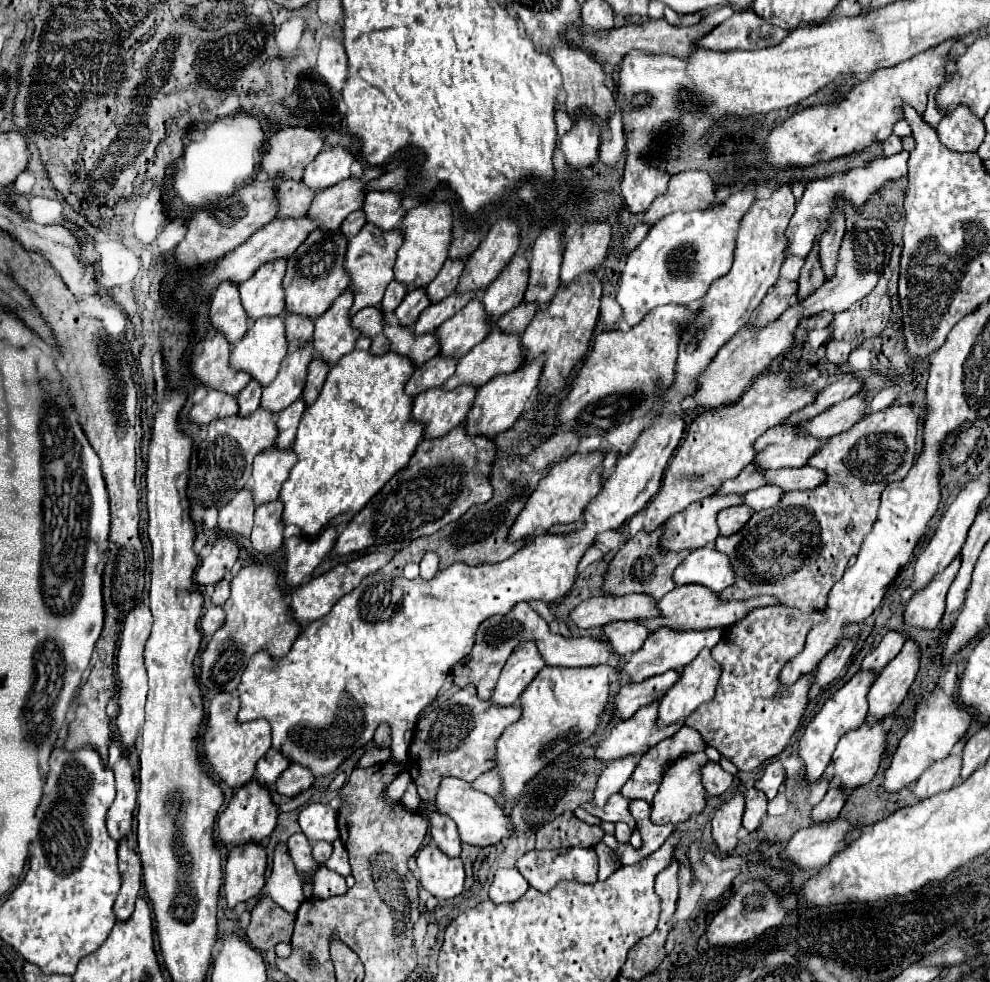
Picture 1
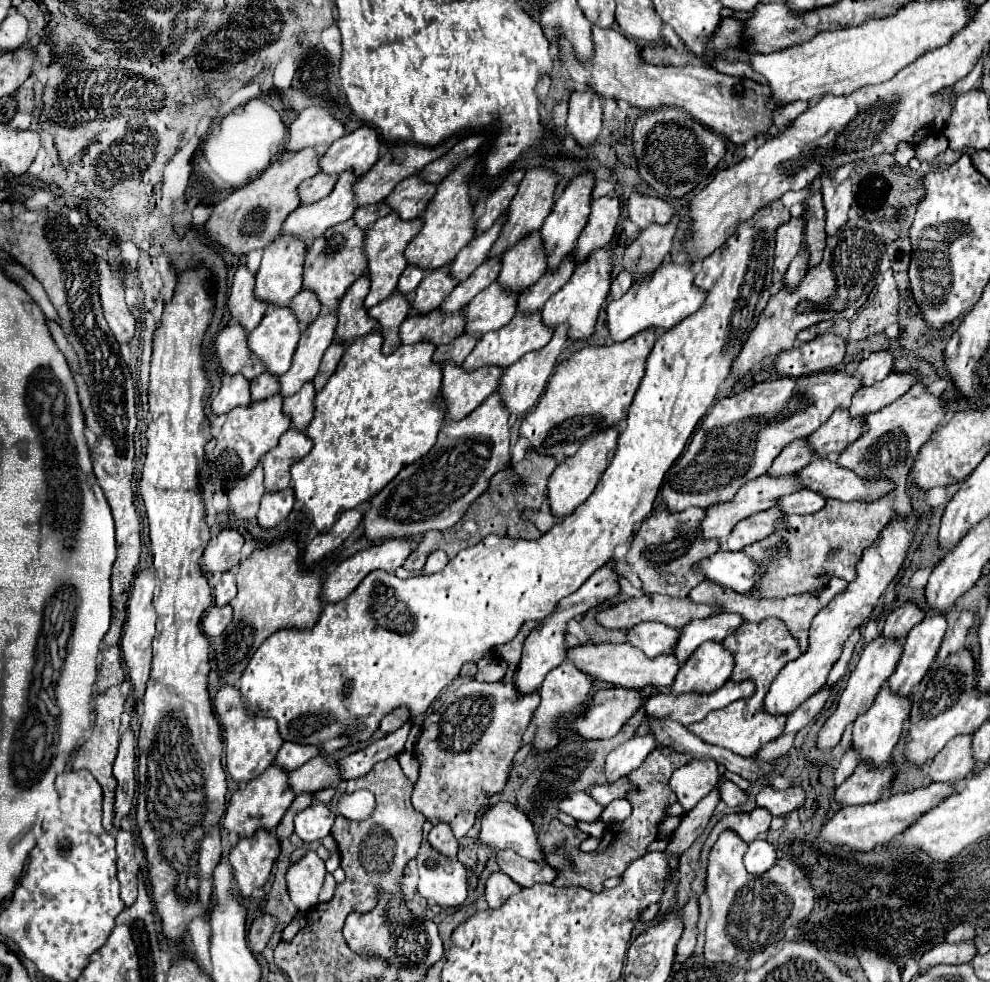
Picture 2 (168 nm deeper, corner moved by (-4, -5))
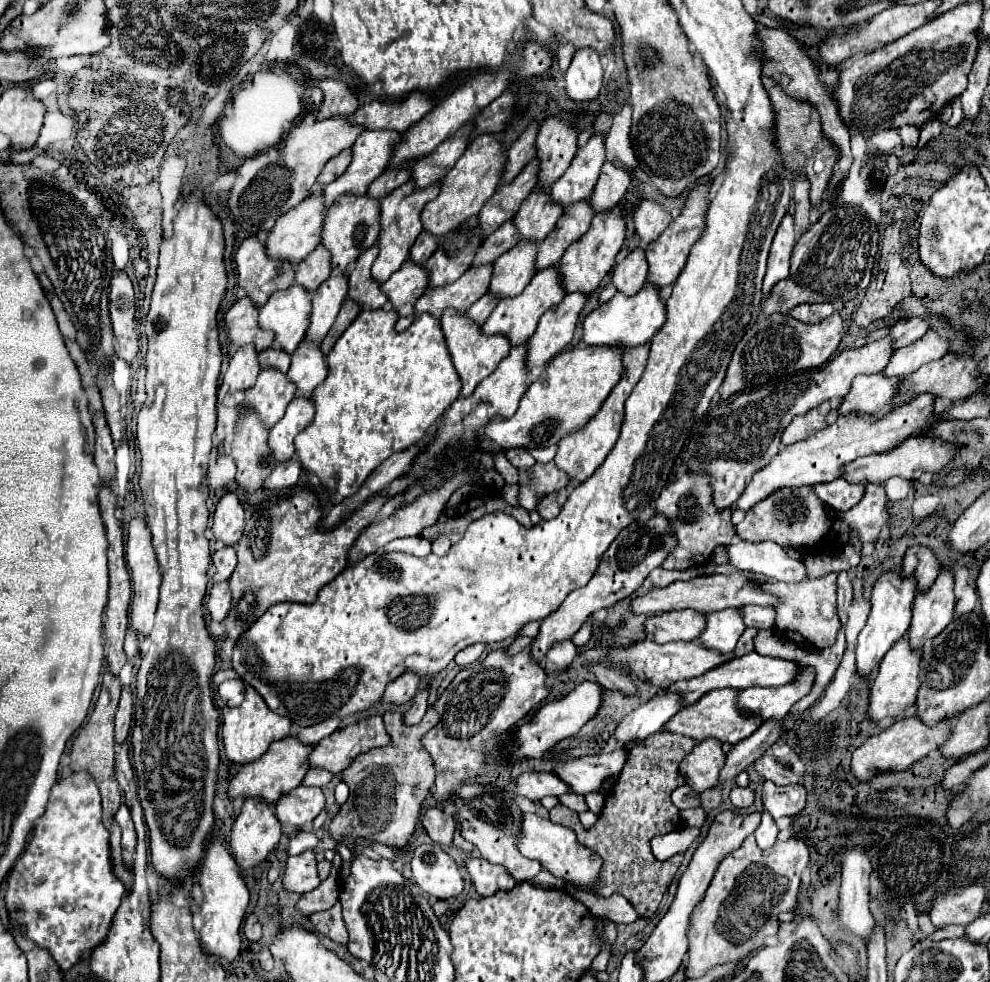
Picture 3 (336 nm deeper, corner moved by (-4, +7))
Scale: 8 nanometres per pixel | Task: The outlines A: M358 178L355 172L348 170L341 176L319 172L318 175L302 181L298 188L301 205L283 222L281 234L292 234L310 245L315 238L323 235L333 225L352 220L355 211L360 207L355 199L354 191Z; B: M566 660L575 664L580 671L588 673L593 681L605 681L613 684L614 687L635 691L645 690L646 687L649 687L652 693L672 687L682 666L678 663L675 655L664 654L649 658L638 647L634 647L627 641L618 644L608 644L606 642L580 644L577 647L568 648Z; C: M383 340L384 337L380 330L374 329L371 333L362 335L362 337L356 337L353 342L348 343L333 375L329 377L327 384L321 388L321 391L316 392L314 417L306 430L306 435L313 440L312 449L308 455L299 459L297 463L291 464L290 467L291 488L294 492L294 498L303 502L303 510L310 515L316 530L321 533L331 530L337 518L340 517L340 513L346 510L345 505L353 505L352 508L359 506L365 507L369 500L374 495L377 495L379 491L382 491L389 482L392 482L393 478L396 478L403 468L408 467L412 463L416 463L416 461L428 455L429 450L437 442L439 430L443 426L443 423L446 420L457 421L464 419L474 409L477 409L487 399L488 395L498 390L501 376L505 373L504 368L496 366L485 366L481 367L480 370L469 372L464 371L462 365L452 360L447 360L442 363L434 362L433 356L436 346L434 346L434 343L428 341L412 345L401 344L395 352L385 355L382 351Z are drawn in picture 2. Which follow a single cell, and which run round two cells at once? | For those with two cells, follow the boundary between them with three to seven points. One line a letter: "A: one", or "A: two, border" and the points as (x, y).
A: two, border (340, 176), (332, 189), (324, 197), (308, 204), (301, 204)
B: one
C: two, border (441, 363), (441, 393), (445, 404), (444, 417), (446, 419)

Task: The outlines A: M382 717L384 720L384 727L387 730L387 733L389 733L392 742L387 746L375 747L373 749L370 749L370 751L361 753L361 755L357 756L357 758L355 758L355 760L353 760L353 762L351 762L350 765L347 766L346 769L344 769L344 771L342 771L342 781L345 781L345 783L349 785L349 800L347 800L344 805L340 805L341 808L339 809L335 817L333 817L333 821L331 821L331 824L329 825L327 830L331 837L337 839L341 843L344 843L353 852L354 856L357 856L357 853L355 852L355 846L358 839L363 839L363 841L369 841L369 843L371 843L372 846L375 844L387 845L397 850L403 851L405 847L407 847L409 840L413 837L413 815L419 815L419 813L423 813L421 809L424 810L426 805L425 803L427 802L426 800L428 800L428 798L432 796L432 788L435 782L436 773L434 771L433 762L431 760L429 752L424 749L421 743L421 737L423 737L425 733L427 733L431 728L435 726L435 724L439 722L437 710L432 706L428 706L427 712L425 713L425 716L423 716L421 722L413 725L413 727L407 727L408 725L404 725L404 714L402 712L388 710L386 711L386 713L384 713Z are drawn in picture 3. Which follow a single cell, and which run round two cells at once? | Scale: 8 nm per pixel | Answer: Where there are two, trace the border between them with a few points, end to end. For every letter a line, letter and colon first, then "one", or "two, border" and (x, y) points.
A: one

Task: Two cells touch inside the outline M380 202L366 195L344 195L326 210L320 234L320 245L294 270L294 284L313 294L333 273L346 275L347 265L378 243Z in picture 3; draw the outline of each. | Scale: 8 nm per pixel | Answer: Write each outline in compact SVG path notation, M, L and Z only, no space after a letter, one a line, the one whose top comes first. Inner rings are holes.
M344 195L326 210L320 234L320 244L330 254L330 266L333 273L346 275L347 265L378 243L380 233L380 202L366 195Z
M321 244L317 245L308 258L296 267L294 273L294 284L313 294L333 274L330 266L330 254Z

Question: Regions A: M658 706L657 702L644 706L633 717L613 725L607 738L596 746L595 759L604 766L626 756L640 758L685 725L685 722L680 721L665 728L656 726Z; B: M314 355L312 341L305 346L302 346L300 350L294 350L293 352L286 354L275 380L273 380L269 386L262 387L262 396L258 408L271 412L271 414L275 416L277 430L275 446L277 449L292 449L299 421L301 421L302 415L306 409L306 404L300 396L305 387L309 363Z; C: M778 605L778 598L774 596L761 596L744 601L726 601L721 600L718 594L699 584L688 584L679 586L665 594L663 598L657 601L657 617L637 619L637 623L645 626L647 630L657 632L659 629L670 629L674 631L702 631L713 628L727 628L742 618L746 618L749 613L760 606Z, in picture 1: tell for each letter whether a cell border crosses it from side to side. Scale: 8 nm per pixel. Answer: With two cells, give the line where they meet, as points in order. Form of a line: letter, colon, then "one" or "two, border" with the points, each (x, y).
A: one
B: two, border (299, 398), (279, 411), (275, 416)
C: one

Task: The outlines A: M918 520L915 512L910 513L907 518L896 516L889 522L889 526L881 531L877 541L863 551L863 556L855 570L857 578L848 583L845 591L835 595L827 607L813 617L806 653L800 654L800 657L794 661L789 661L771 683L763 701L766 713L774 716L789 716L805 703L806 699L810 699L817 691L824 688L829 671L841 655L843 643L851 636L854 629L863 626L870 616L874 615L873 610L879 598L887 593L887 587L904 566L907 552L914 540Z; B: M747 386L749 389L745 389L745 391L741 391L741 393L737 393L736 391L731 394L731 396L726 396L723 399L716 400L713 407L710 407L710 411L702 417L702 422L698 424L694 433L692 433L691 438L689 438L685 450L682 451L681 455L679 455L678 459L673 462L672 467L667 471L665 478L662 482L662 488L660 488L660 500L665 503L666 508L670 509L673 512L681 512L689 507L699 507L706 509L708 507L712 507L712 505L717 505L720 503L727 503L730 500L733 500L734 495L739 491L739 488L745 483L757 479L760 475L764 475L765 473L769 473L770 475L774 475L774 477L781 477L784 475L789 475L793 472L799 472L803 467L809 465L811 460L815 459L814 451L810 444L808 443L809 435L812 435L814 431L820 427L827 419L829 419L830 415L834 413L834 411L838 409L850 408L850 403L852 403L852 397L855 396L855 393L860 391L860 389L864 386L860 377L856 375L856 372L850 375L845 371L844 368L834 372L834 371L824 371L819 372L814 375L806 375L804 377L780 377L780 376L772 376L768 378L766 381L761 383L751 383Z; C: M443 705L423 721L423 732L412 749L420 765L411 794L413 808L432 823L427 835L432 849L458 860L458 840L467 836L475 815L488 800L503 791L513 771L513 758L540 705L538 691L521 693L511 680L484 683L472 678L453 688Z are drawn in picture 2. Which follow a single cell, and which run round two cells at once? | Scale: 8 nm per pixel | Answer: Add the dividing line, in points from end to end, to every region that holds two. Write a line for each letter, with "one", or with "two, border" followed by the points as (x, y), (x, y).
A: one
B: two, border (807, 438), (795, 438), (789, 442), (774, 457), (768, 471)
C: two, border (433, 825), (437, 822), (445, 822), (457, 840)

